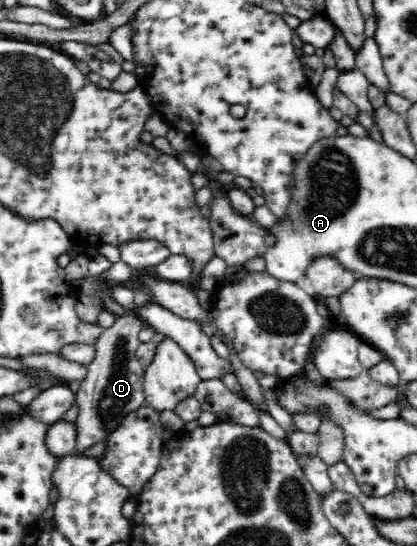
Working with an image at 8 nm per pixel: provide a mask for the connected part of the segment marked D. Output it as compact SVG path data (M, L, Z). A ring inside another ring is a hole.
M134 313L122 318L116 317L115 323L98 336L98 339L93 343L95 347L95 355L92 361L86 365L86 375L81 379L79 390L76 393L76 404L79 407L79 415L74 422L76 424L77 449L74 455L78 455L77 451L85 450L86 448L96 445L104 438L112 433L120 422L133 411L142 407L146 403L145 393L143 388L145 367L138 360L136 351L140 345L138 333L146 325L139 320Z

